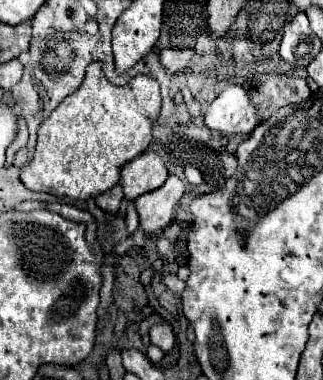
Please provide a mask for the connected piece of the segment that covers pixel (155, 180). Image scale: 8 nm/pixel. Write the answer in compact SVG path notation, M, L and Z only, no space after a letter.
M147 150L139 154L121 168L121 186L125 198L135 200L137 196L159 188L167 180L167 174L169 172L163 160L155 152Z

